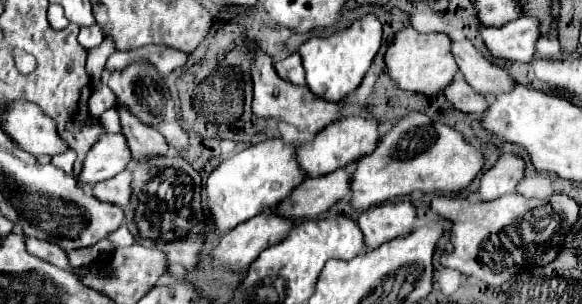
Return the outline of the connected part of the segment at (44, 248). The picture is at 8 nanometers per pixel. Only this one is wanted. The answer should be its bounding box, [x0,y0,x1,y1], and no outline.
[25,237,69,269]

